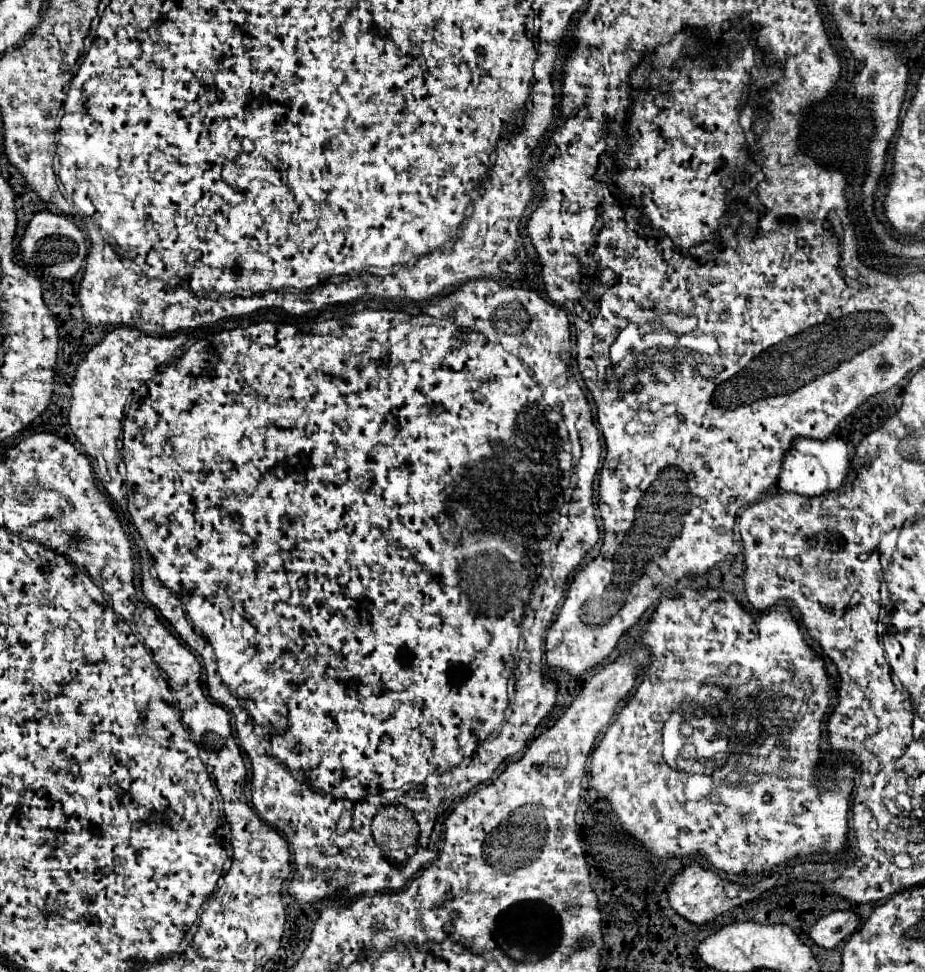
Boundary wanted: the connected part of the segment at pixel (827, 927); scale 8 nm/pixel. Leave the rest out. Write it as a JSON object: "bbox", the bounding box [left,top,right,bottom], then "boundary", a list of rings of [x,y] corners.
{"bbox":[808,911,858,949],"boundary":[[[834,911],[810,927],[808,937],[822,949],[834,949],[858,927],[858,915],[852,911]]]}

